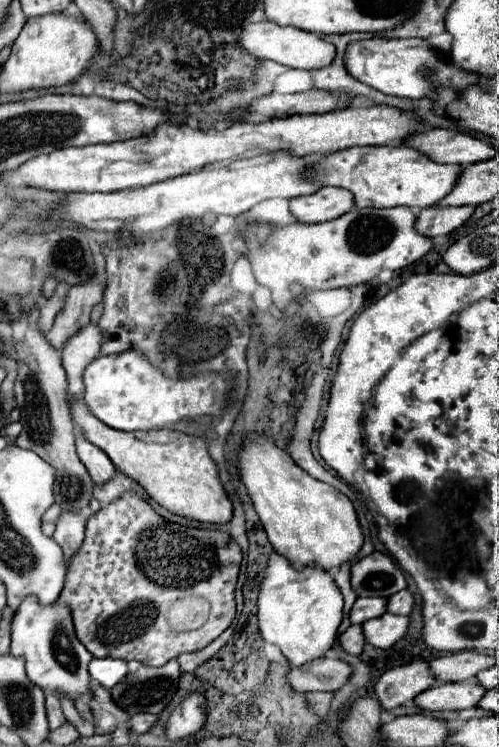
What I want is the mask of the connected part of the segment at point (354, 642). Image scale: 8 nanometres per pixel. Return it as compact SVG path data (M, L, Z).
M351 625L341 637L339 637L339 643L341 647L351 653L351 655L359 655L363 651L363 645L365 645L365 635L363 635L363 629L361 625Z

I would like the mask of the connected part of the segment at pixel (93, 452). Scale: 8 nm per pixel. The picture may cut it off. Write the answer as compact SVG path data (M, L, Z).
M77 433L75 445L77 445L77 455L79 455L81 463L87 467L87 471L95 483L105 483L107 479L111 479L111 475L115 473L115 465L99 447L89 443L83 433Z

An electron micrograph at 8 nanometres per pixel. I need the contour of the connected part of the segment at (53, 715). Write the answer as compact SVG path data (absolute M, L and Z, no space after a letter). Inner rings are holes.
M47 695L47 717L49 717L49 729L55 731L57 727L61 727L65 723L65 715L63 715L63 709L61 709L61 703L59 703L59 697L57 695Z

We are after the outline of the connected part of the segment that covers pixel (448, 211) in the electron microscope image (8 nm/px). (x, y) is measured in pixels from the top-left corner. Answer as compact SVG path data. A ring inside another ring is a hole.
M465 205L465 207L427 207L421 209L417 217L417 231L427 235L427 237L439 237L439 235L449 235L451 231L459 229L473 213L475 205Z

